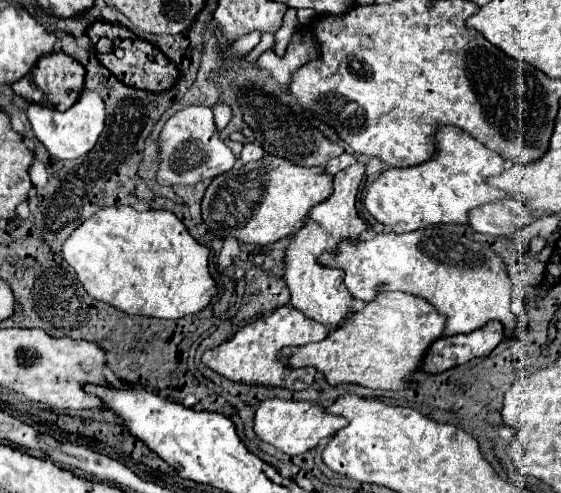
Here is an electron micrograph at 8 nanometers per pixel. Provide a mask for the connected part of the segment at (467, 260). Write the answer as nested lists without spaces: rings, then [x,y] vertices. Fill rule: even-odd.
[[[420,228],[404,234],[384,232],[370,240],[344,240],[336,250],[324,252],[318,262],[344,270],[344,284],[358,300],[372,302],[378,290],[402,290],[432,302],[446,316],[446,336],[474,332],[490,320],[502,322],[506,334],[516,330],[512,280],[506,266],[490,248],[466,236],[438,228]]]

